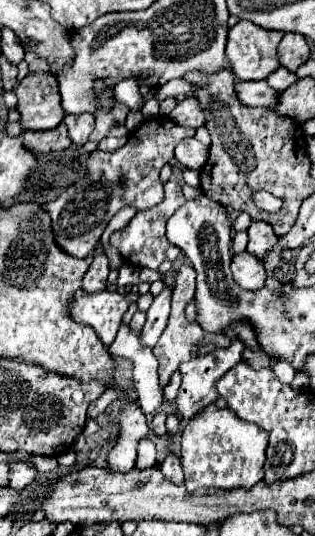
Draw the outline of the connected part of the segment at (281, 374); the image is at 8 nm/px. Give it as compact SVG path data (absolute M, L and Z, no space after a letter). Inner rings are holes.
M277 362L277 364L273 364L273 372L275 372L275 376L283 384L291 384L293 378L295 378L295 374L297 374L289 362Z

